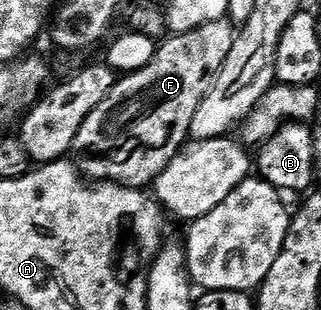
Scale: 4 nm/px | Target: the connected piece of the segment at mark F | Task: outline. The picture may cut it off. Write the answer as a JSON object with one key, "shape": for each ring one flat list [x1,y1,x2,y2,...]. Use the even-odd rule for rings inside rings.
{"shape":[[231,20,210,22,190,30,188,33,169,35,165,44,157,47,154,58,142,70,129,72,117,79,114,90,94,106,90,118,82,122,82,130,78,130,76,140,72,144,74,163,81,173,92,182,111,182,121,184,123,188,147,189,170,166,170,162,189,139,191,123,195,111,203,99,210,94,231,47,234,46,237,29]]}

